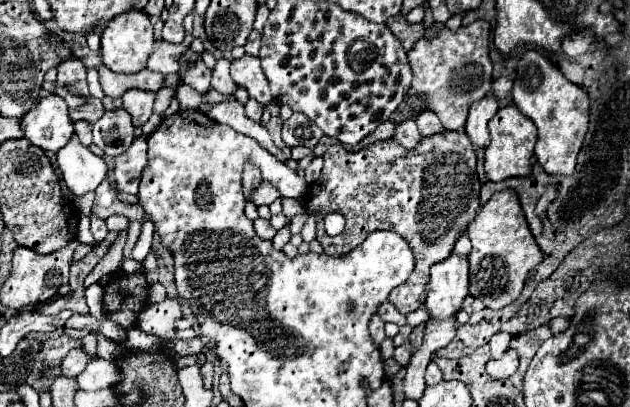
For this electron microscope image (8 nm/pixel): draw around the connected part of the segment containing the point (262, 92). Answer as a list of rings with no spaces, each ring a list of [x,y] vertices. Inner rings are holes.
[[[244,54],[238,60],[232,60],[232,78],[236,84],[244,86],[252,98],[256,98],[260,104],[266,104],[272,100],[266,76],[260,68],[260,58]]]

